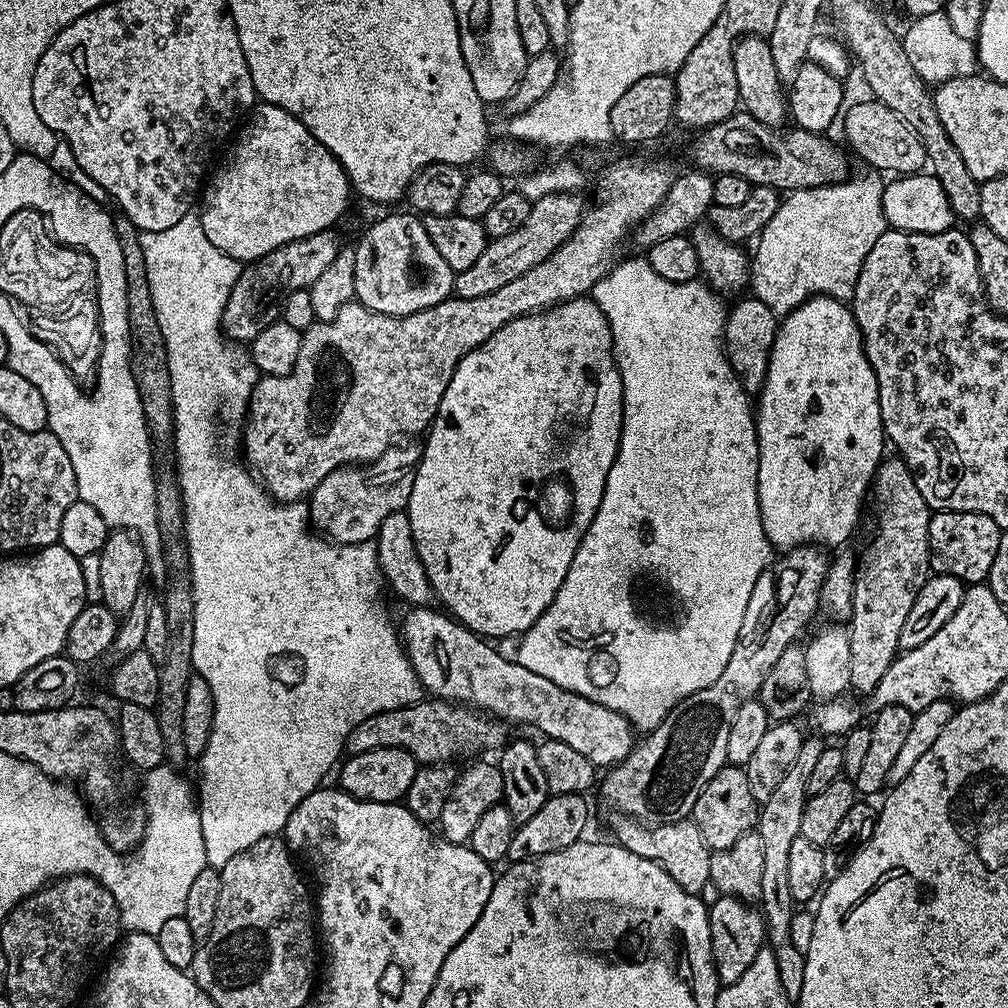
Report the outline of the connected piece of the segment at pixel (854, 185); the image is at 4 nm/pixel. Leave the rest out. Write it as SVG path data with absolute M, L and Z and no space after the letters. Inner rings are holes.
M872 172L849 177L842 183L825 187L793 189L782 201L756 240L756 256L752 260L750 290L779 318L793 312L798 305L814 295L832 296L835 300L851 301L858 274L866 254L878 238L888 231L888 220L882 210L883 179Z

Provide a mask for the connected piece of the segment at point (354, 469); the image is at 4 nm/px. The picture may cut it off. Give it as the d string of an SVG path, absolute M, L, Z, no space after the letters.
M404 442L390 447L371 464L357 464L326 474L310 497L311 527L333 544L369 543L390 514L408 507L421 454L421 449L412 444L415 443Z

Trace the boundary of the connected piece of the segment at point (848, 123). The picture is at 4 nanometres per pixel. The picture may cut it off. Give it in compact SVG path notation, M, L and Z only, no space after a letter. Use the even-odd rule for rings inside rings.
M875 98L867 99L860 100L857 104L849 103L843 113L844 136L849 144L847 147L852 147L869 164L867 167L877 173L892 172L888 174L896 176L919 173L923 169L920 167L925 167L928 155L922 142L918 142L918 134L914 134L914 130L910 130L910 126L906 126L906 122L902 122L894 110L890 110L890 106L881 104Z

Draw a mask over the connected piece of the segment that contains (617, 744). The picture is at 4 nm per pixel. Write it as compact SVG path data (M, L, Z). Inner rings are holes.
M412 606L404 621L399 621L408 661L420 679L421 689L429 697L467 704L501 721L529 724L541 732L541 737L566 742L578 754L583 754L597 769L607 770L621 764L634 747L634 729L622 714L582 698L582 694L554 686L550 678L518 666L511 655L496 652L495 643L477 636L465 624L452 619L447 612L432 606Z

